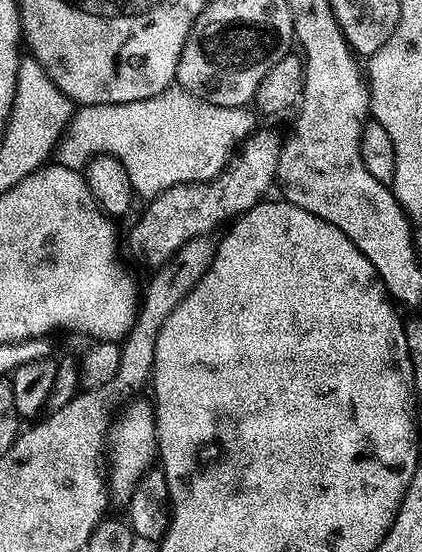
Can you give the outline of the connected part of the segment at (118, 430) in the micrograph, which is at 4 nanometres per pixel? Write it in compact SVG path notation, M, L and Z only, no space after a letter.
M135 400L123 405L124 413L117 420L115 417L111 421L106 435L106 488L113 501L130 501L139 481L158 460L156 410L153 401Z

